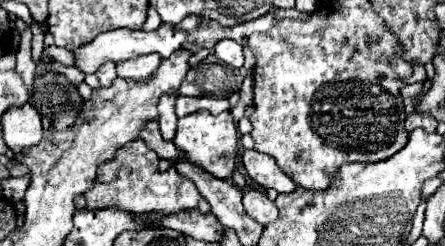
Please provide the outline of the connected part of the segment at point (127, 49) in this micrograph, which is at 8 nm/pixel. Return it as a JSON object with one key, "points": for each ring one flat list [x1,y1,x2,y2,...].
{"points":[[161,24,157,30,145,32,145,30,111,30,111,32,103,32,99,34,91,44,85,44,83,48,75,50,75,66,81,68,85,74,93,74,103,62,111,60,111,62,121,62,121,60,131,60,137,56,145,56,145,54,153,54,157,52,161,58,169,58,173,52,177,52,181,48,181,44,187,40,187,32,185,30,177,30,173,24]]}

